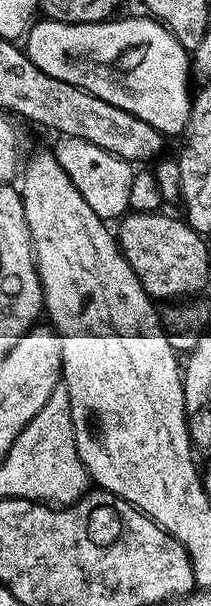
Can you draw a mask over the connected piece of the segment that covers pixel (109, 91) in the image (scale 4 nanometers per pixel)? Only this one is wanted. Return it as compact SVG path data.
M114 16L104 22L34 21L28 27L23 49L35 68L47 72L47 76L55 76L55 80L67 80L67 84L75 84L75 88L83 88L91 92L91 96L99 96L99 100L107 100L107 104L115 104L115 108L123 108L123 112L139 116L139 120L147 120L147 124L151 124L151 128L160 134L181 136L188 122L191 103L190 51L185 50L172 32L152 16L120 17Z

